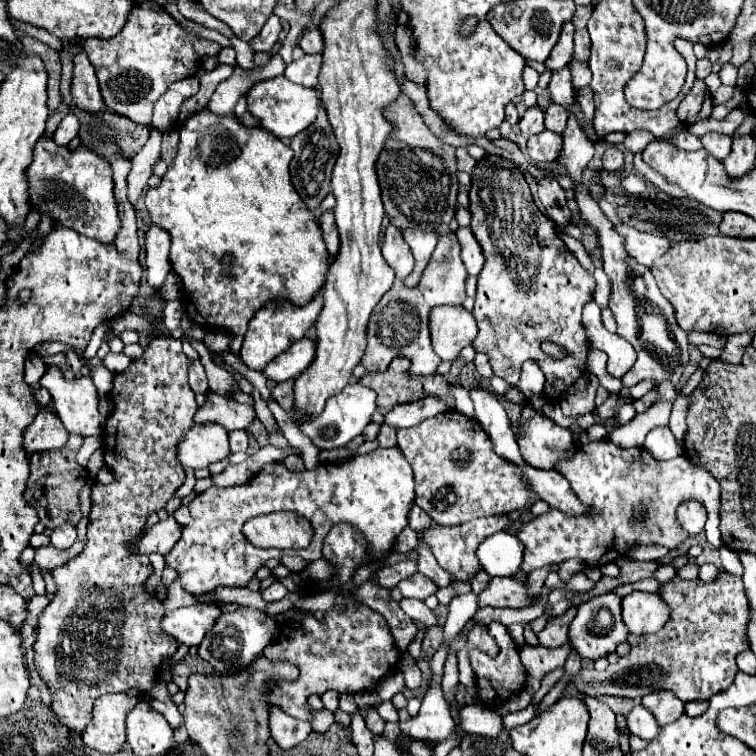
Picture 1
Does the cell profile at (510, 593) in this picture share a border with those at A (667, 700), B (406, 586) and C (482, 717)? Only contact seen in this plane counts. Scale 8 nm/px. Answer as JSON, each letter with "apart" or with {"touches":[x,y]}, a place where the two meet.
{"A":"apart","B":"apart","C":"apart"}

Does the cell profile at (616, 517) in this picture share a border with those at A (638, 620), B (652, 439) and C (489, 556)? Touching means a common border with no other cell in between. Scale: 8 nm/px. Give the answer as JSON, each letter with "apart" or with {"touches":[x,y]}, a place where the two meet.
{"A":"apart","B":{"touches":[660,460]},"C":{"touches":[524,550]}}

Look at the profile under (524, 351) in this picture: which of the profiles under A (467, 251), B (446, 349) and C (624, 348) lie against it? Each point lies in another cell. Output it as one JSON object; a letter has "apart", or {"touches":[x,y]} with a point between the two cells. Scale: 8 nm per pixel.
{"A":{"touches":[480,248]},"B":{"touches":[477,327]},"C":{"touches":[583,323]}}

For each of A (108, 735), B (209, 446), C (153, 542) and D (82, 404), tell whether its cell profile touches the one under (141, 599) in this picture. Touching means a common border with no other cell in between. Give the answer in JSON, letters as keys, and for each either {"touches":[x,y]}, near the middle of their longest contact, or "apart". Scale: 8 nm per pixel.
{"A":{"touches":[105,694]},"B":{"touches":[181,441]},"C":{"touches":[138,553]},"D":{"touches":[103,427]}}

